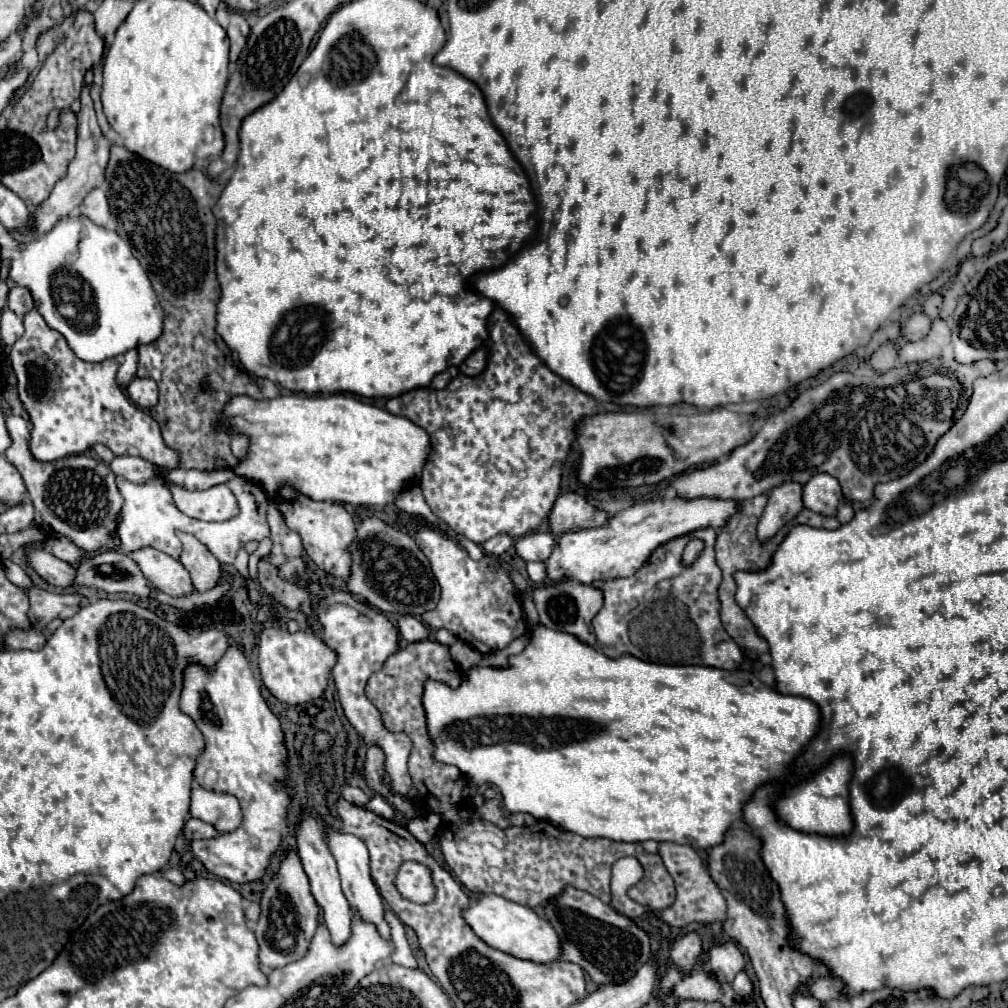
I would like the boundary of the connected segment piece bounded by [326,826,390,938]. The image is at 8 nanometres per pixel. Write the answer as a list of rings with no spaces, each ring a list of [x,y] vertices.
[[[326,826],[326,842],[330,846],[332,856],[336,858],[340,884],[342,884],[342,892],[344,892],[346,900],[352,904],[352,908],[358,910],[360,918],[364,918],[366,922],[372,922],[384,938],[390,938],[390,928],[388,928],[386,920],[384,920],[384,900],[378,894],[378,890],[374,886],[374,880],[370,876],[366,844],[360,838],[352,836],[352,834],[346,834],[346,832],[340,832],[336,828],[330,828],[330,826]]]

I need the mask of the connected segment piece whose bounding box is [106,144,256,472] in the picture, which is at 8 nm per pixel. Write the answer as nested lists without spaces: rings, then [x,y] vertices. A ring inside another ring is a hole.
[[[110,146],[110,160],[106,166],[106,184],[108,184],[108,202],[112,214],[118,218],[118,234],[130,244],[132,254],[140,260],[152,286],[158,294],[160,306],[164,308],[164,330],[162,336],[148,344],[140,346],[138,376],[152,378],[158,384],[158,404],[150,408],[152,418],[160,424],[164,442],[178,452],[180,468],[194,468],[212,472],[216,468],[234,468],[238,458],[230,452],[230,434],[228,430],[216,432],[216,420],[224,404],[236,394],[254,394],[256,384],[252,380],[234,380],[240,370],[232,364],[230,350],[222,338],[214,332],[216,328],[216,302],[220,296],[220,286],[216,280],[216,222],[210,206],[216,204],[222,192],[222,184],[212,182],[204,172],[192,168],[184,174],[174,174],[166,168],[160,168],[148,160],[142,160],[138,154],[126,150],[124,146]]]

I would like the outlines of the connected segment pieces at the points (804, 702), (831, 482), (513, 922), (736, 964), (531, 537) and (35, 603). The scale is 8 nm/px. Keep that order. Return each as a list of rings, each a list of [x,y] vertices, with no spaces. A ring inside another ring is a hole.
[[[538,626],[526,650],[520,656],[510,658],[508,668],[482,668],[476,666],[464,672],[462,684],[452,690],[442,682],[428,680],[424,688],[424,710],[428,718],[428,732],[436,744],[436,760],[448,762],[466,774],[470,784],[492,782],[510,812],[528,812],[538,820],[548,820],[564,830],[580,836],[602,836],[614,842],[676,842],[688,844],[696,850],[710,850],[724,842],[728,828],[742,820],[742,808],[752,798],[756,788],[772,782],[782,782],[792,768],[792,762],[802,756],[810,740],[820,728],[820,708],[802,696],[780,694],[778,690],[760,682],[752,672],[718,670],[704,666],[664,666],[642,662],[630,654],[616,660],[606,658],[592,646],[582,644],[572,634],[556,632],[546,626]]]
[[[816,474],[808,484],[804,484],[804,506],[822,516],[836,516],[842,490],[840,482],[828,474]]]
[[[482,894],[474,906],[464,910],[464,918],[478,938],[500,952],[536,964],[550,964],[562,958],[560,936],[556,936],[556,930],[528,906],[510,902],[496,894]]]
[[[714,946],[710,950],[710,972],[718,982],[732,982],[734,976],[744,970],[744,956],[734,946]]]
[[[532,532],[522,536],[516,542],[516,552],[520,558],[524,558],[526,562],[542,562],[546,560],[552,550],[556,546],[556,538],[552,534],[540,534],[540,532]]]
[[[10,560],[5,561],[5,568],[8,573],[16,574],[16,577],[9,579],[10,582],[28,590],[30,603],[28,618],[36,630],[44,630],[44,626],[54,618],[62,618],[62,620],[70,618],[84,604],[88,604],[88,598],[80,594],[52,594],[42,588],[36,588],[26,572],[20,568],[18,573],[17,565]]]

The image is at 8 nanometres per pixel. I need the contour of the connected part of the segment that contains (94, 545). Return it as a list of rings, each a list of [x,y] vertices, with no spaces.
[[[8,416],[6,426],[12,436],[12,446],[6,450],[6,458],[22,474],[42,530],[72,540],[72,544],[88,554],[100,548],[116,550],[120,546],[120,540],[116,536],[116,520],[120,516],[124,498],[116,488],[114,472],[108,468],[108,464],[88,454],[40,462],[28,448],[30,424],[20,416]]]

